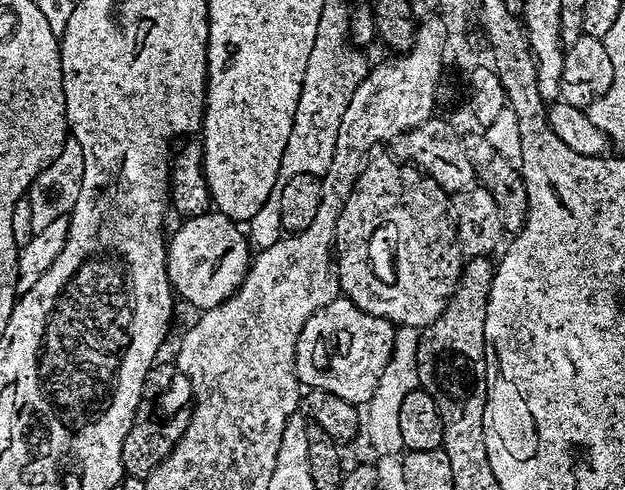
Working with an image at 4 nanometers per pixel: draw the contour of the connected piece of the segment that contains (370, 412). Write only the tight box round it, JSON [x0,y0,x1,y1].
[365,325,420,456]

